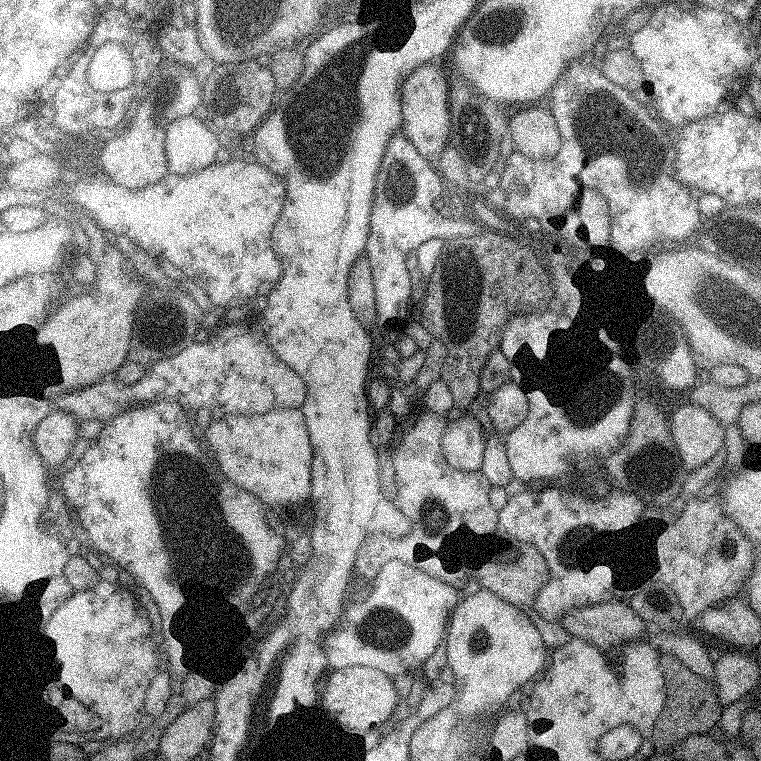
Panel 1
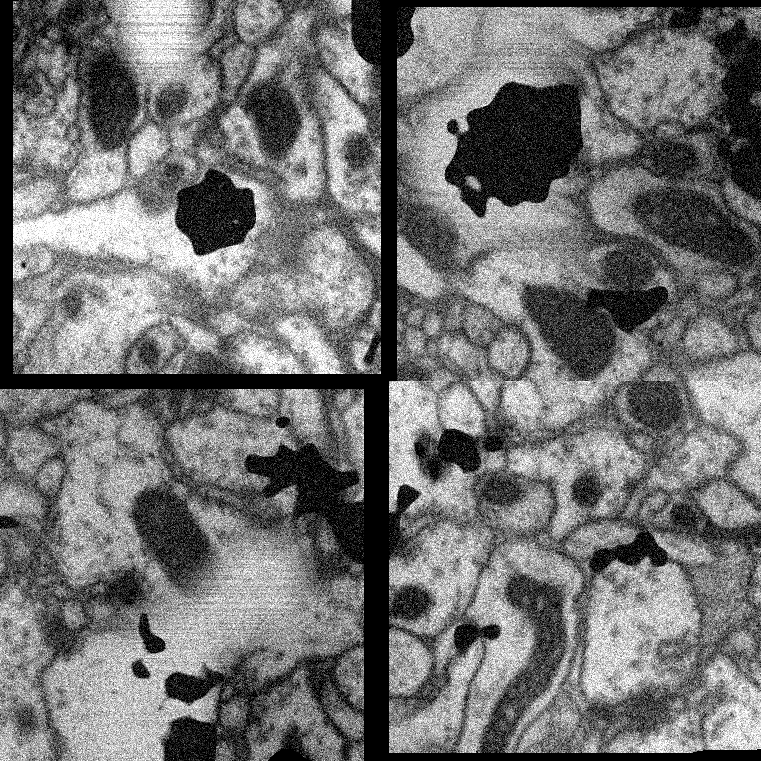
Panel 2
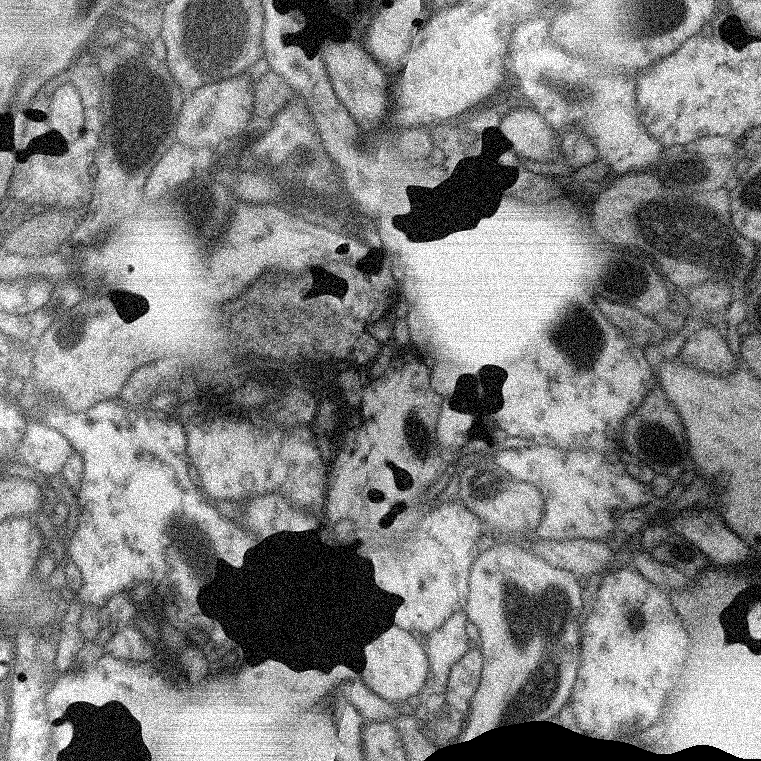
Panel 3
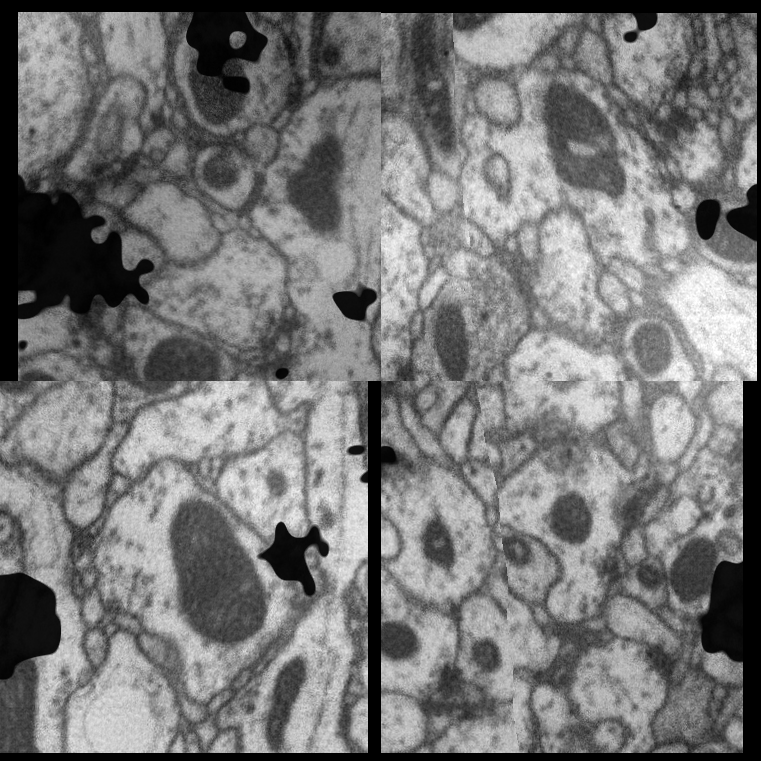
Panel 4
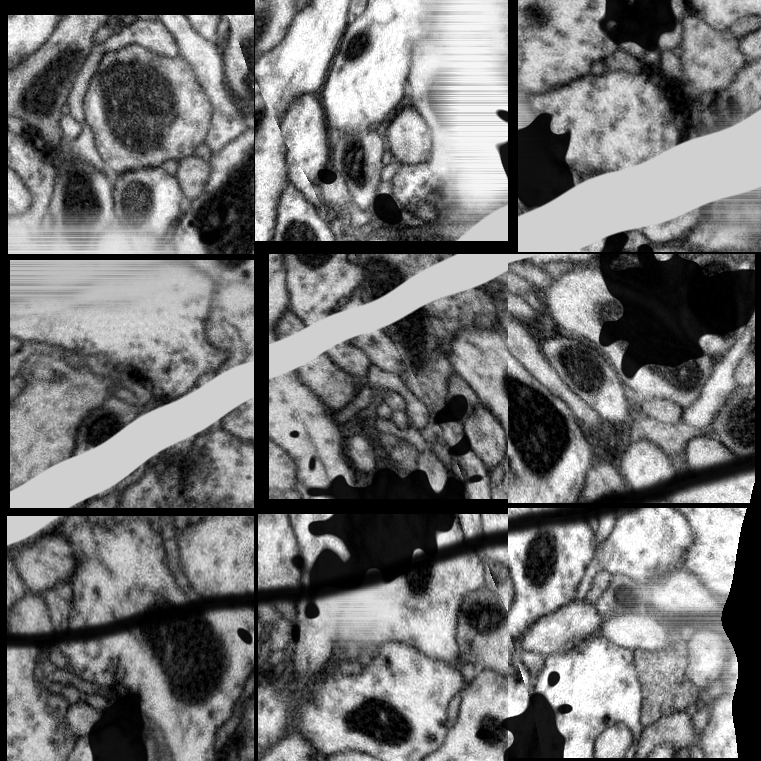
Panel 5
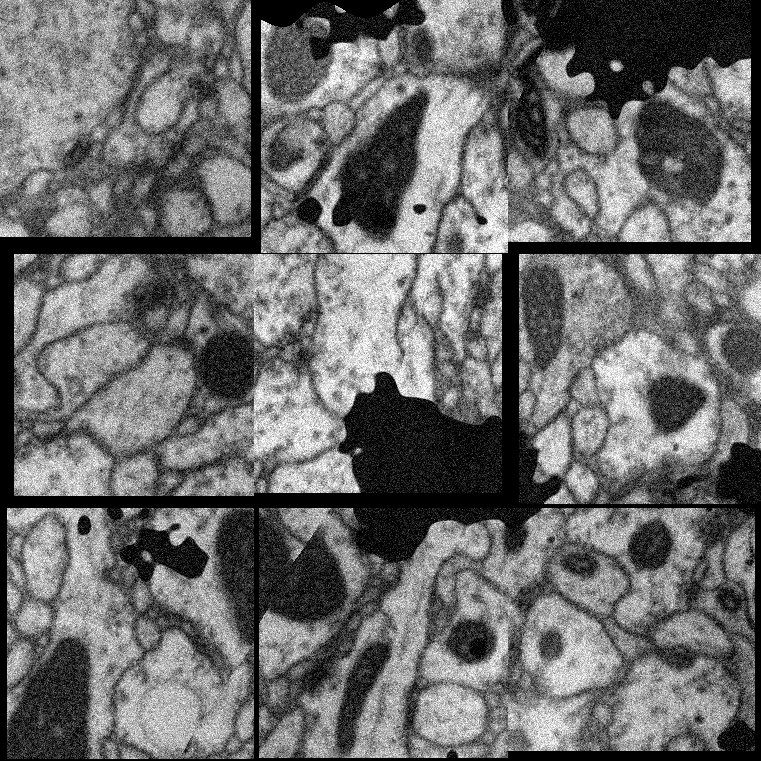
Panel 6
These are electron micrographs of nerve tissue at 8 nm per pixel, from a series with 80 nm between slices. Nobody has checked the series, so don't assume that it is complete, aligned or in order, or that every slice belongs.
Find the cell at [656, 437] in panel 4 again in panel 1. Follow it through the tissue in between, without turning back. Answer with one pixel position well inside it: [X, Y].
[699, 435]

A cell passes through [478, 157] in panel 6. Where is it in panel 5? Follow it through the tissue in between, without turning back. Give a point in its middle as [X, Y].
[304, 132]

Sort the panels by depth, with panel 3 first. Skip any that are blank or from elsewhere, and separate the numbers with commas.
3, 2, 5, 1, 6, 4

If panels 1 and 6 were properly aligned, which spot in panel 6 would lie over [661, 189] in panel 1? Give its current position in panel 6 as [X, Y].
[720, 188]

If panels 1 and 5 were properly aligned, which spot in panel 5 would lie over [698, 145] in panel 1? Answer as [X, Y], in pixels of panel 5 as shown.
[581, 117]

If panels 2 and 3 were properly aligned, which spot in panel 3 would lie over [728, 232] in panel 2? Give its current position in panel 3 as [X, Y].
[731, 250]

